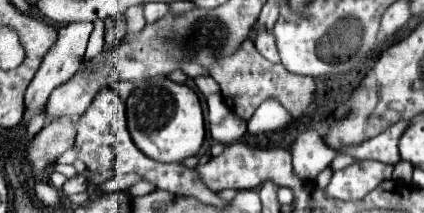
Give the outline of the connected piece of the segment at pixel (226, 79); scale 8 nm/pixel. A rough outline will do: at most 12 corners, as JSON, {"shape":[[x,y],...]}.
{"shape":[[250,41],[210,65],[230,111],[246,121],[276,97],[300,117],[312,77],[266,61]]}

